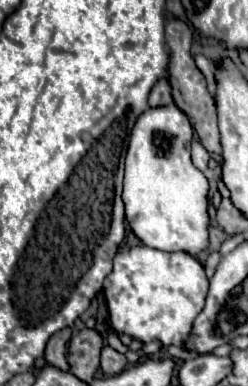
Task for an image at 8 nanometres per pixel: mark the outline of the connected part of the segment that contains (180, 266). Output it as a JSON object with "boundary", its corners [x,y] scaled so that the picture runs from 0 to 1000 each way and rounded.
{"boundary":[[[597,637],[484,648],[460,668],[460,699],[419,725],[419,767],[452,845],[573,886],[645,881],[661,902],[685,891],[726,896],[750,881],[766,834],[823,793],[831,751],[839,720],[815,684],[774,658],[653,653]]]}

